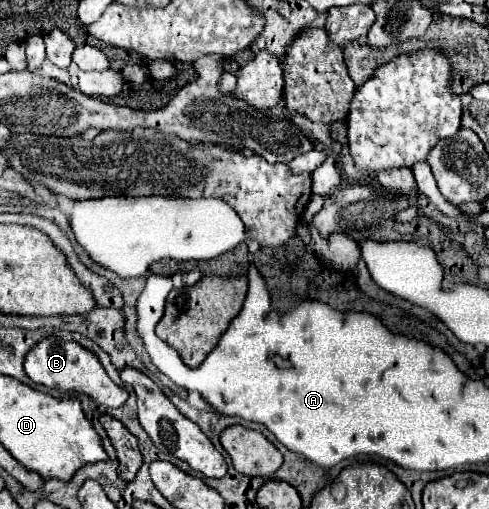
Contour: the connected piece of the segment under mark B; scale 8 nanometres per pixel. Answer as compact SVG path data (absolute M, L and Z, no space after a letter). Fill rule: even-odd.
M45 337L25 355L23 367L25 367L25 373L35 383L41 383L51 389L55 387L55 389L63 389L63 391L69 391L69 389L81 391L105 407L121 407L129 397L127 389L123 389L111 381L111 377L105 373L105 369L101 365L101 361L89 349L81 347L75 341L63 341L59 337Z

